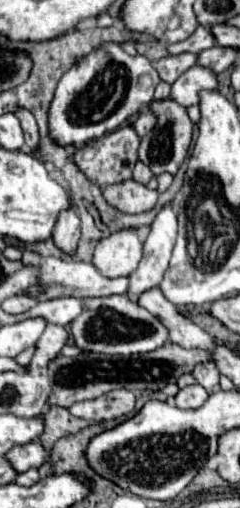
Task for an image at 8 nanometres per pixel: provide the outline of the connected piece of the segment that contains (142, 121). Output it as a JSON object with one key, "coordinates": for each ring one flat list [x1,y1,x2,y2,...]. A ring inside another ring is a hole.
{"coordinates":[[151,111,141,113,141,115,135,119,135,123,133,123,133,129,135,129,135,133,137,133,139,137,147,135,153,127,155,127,155,115,153,115]]}

